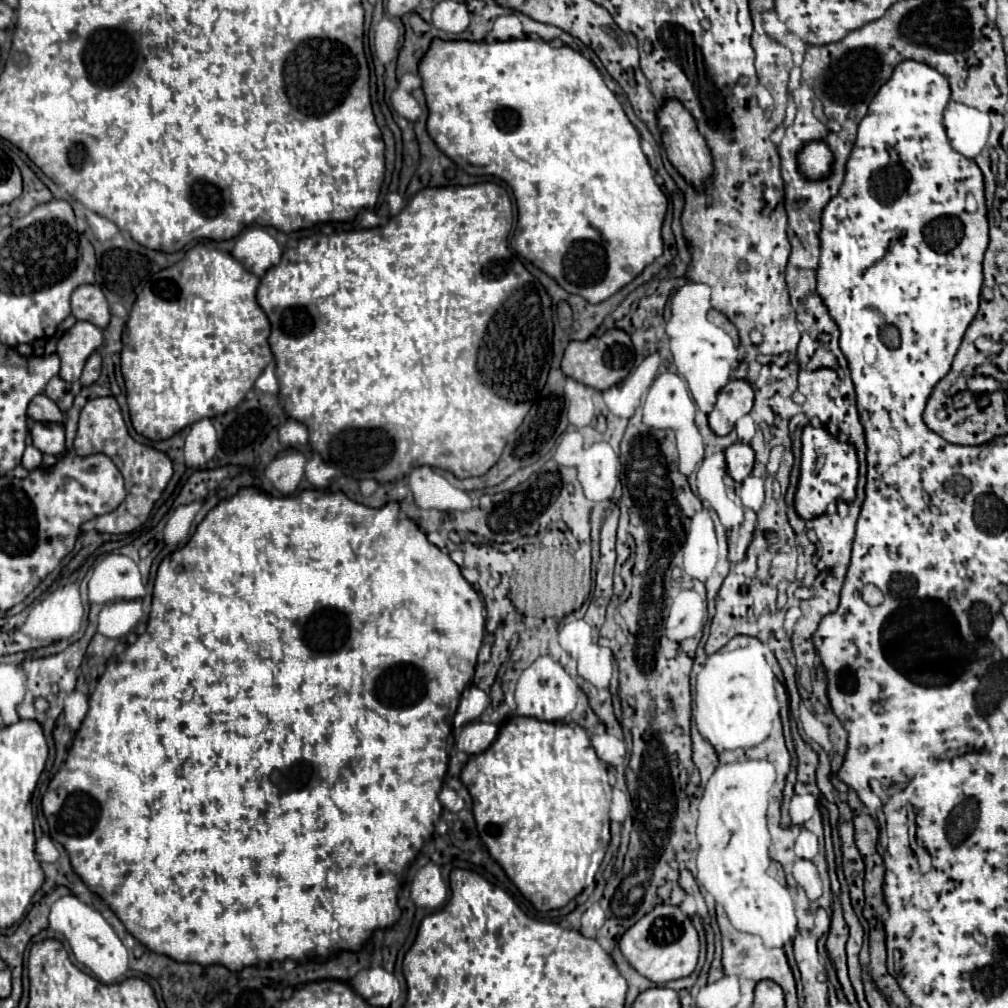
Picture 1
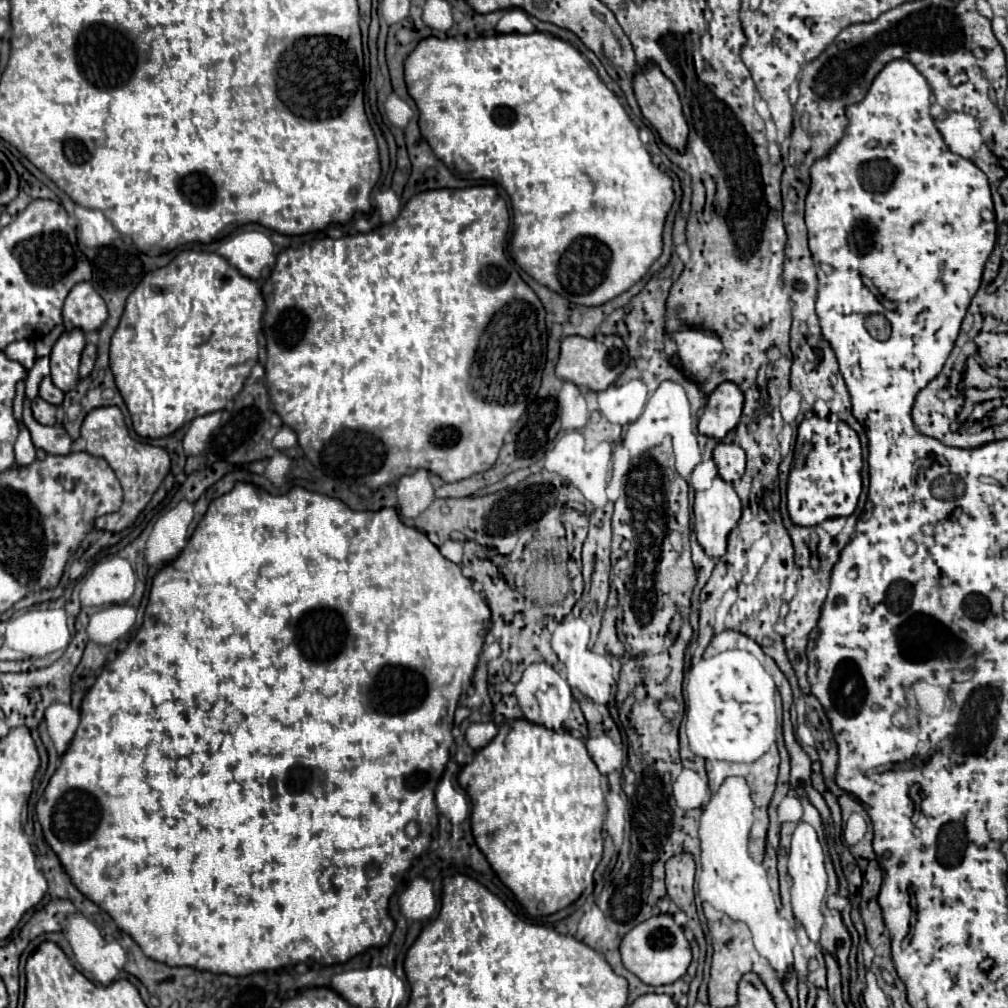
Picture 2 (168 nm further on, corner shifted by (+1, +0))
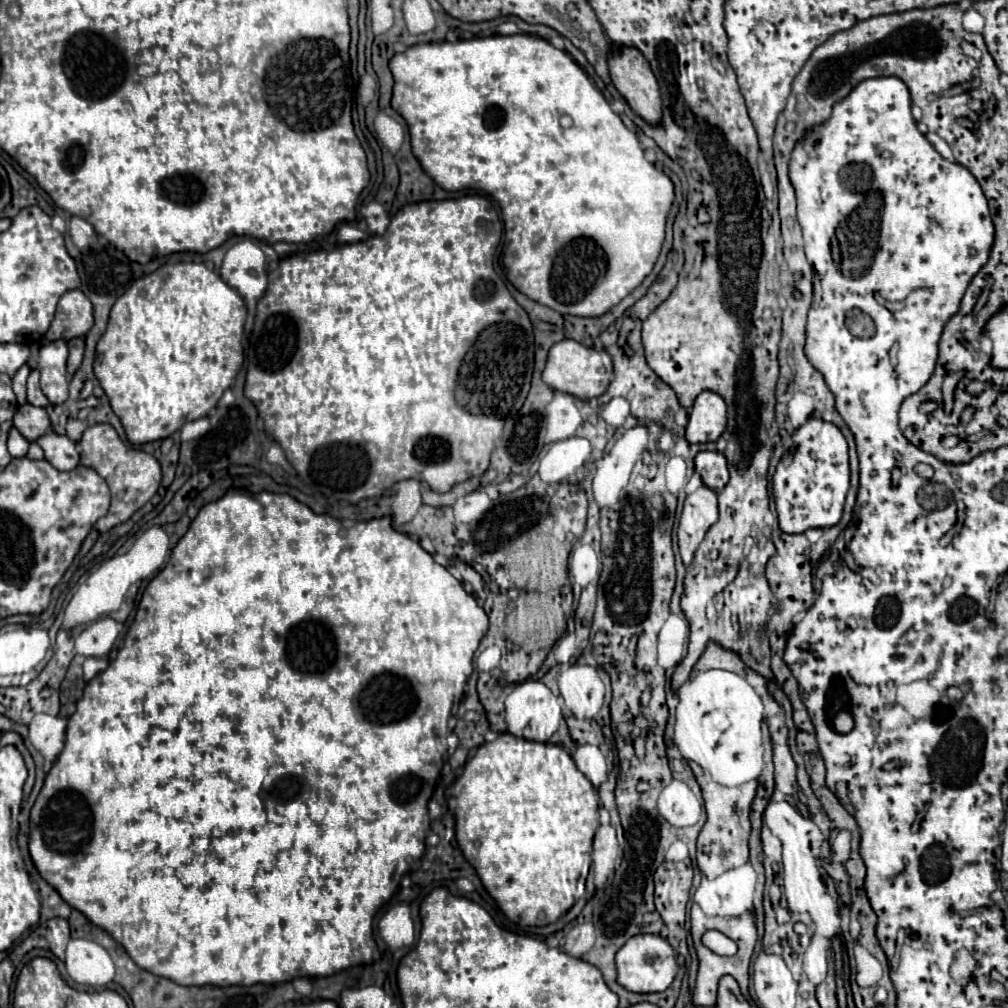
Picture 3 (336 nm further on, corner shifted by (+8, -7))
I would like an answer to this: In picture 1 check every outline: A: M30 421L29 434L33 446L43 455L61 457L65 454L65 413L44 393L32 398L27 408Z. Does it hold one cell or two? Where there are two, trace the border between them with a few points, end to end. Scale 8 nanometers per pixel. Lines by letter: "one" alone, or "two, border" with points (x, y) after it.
A: two, border (30, 422), (35, 420), (62, 424)

